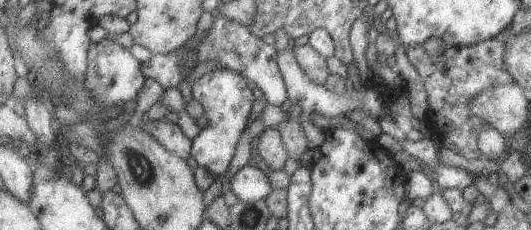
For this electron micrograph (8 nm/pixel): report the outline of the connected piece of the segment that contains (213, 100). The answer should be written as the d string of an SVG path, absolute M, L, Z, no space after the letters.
M217 67L215 71L208 72L198 78L197 82L191 87L193 97L205 109L205 117L209 121L207 128L193 140L193 157L199 167L206 167L215 177L222 178L223 193L232 191L231 179L226 179L225 175L229 173L229 165L235 157L239 139L243 135L243 130L247 127L247 121L251 117L251 111L257 107L255 95L252 89L249 89L249 83L244 75L231 71L228 68Z

